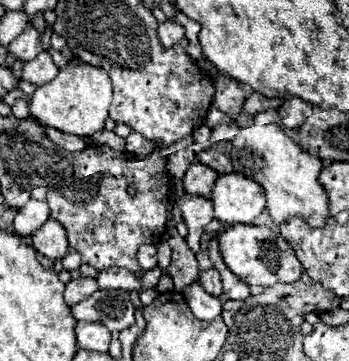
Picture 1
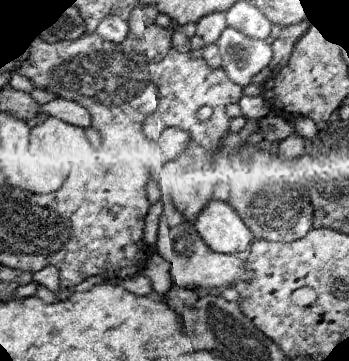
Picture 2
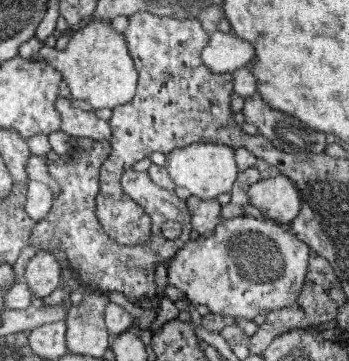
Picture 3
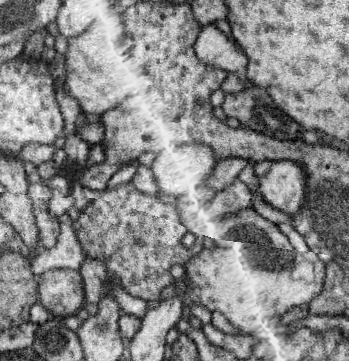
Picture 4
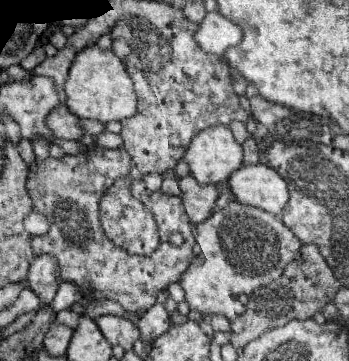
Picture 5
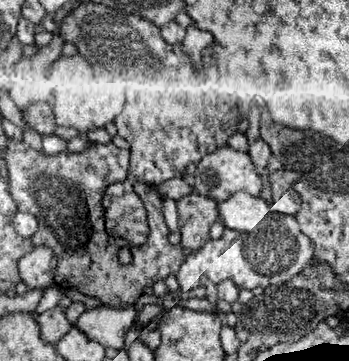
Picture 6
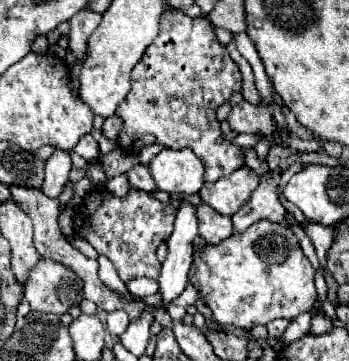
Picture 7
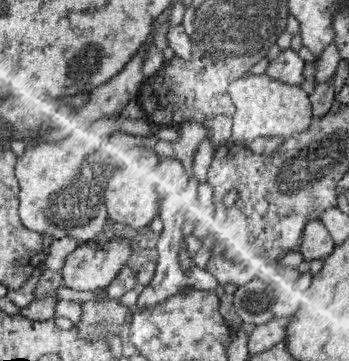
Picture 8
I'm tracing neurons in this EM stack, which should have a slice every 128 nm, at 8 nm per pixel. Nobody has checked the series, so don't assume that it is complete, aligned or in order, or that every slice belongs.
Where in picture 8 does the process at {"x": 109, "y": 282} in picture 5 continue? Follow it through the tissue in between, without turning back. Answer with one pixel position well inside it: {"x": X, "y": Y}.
{"x": 278, "y": 193}

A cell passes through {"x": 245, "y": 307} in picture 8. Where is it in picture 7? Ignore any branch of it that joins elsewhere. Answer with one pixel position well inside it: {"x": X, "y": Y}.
{"x": 117, "y": 321}

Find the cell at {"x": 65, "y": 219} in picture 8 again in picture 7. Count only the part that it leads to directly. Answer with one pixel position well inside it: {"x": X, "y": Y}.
{"x": 179, "y": 172}

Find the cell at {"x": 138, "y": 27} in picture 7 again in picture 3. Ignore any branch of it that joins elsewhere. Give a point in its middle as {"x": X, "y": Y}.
{"x": 96, "y": 66}

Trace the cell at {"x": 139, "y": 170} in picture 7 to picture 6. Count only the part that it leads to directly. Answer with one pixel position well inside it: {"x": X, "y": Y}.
{"x": 174, "y": 190}

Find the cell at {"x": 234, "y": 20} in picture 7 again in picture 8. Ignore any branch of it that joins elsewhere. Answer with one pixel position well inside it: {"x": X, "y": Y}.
{"x": 178, "y": 43}

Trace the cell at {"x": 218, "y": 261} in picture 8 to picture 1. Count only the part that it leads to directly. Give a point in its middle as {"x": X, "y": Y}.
{"x": 111, "y": 278}

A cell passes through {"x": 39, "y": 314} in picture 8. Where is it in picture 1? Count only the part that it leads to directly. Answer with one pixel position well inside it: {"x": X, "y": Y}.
{"x": 336, "y": 317}

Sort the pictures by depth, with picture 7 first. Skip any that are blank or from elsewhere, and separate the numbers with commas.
7, 4, 3, 5, 6, 2, 1, 8

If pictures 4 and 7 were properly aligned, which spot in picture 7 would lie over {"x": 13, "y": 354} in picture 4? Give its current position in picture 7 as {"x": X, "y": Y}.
{"x": 0, "y": 345}

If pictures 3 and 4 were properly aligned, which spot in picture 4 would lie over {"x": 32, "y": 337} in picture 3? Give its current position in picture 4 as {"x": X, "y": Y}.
{"x": 46, "y": 346}

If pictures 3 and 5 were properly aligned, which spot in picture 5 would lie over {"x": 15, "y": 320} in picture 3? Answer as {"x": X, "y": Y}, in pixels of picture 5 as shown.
{"x": 19, "y": 332}

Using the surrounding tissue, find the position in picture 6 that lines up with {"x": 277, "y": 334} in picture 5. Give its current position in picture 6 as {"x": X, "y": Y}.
{"x": 299, "y": 336}

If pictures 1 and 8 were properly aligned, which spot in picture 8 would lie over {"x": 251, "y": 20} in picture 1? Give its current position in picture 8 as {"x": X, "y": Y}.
{"x": 89, "y": 21}

